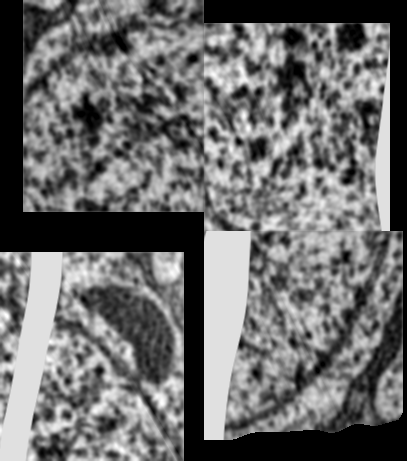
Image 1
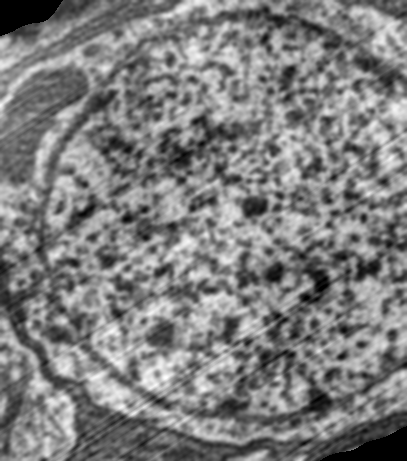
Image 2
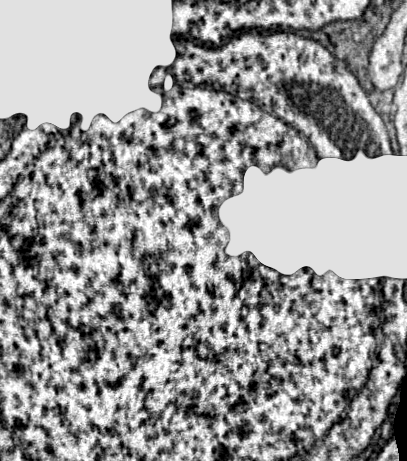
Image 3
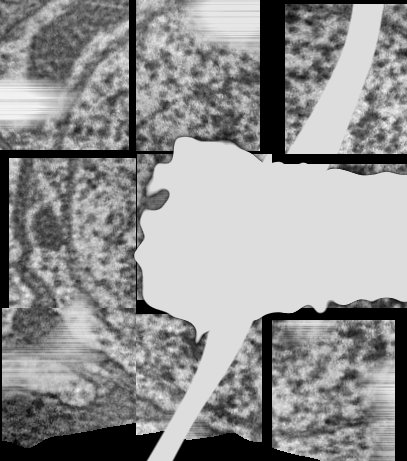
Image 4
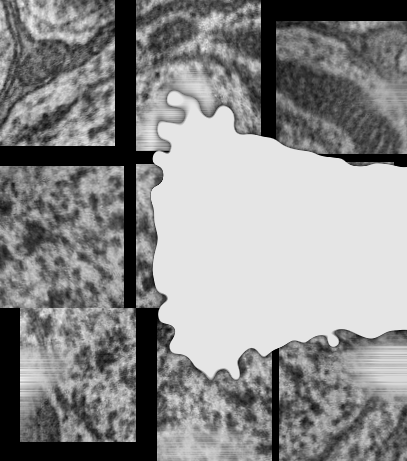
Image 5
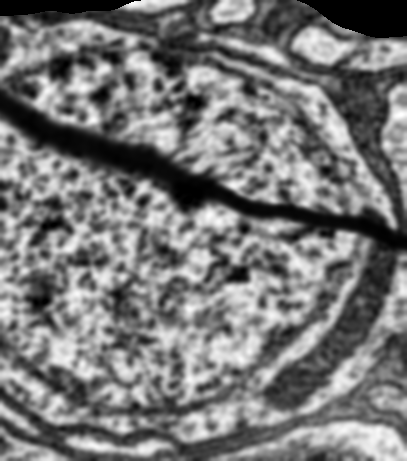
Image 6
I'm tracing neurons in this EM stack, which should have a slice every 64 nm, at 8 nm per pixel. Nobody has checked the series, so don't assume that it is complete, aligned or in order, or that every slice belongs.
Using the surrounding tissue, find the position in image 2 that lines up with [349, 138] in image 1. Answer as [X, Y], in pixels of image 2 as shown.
[346, 180]

